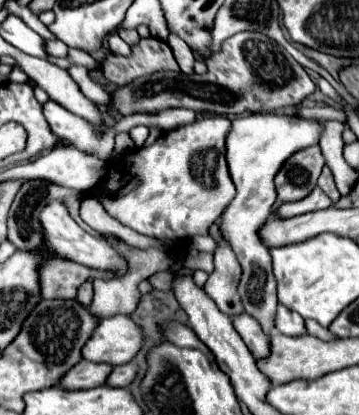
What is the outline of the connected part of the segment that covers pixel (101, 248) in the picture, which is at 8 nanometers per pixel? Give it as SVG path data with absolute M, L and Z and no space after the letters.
M52 201L48 203L42 213L40 213L40 223L42 223L42 229L44 229L44 235L46 235L46 255L50 253L56 253L60 257L66 257L66 259L72 259L72 261L78 261L86 267L98 267L98 269L112 269L116 271L116 275L124 273L126 271L126 265L122 259L116 257L116 251L106 243L104 237L90 237L86 231L82 231L76 221L72 221L72 217L68 217L66 213L66 207L62 205L62 201Z

